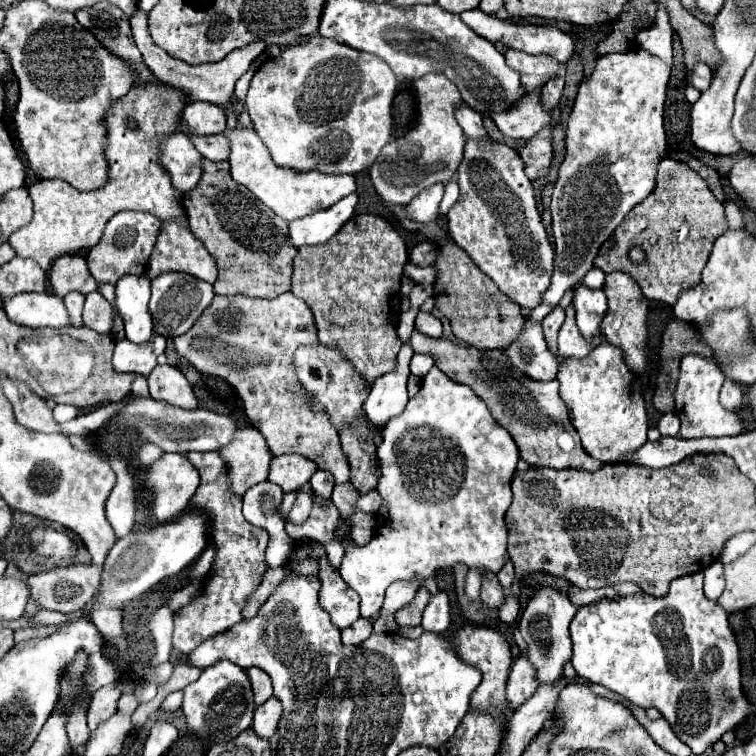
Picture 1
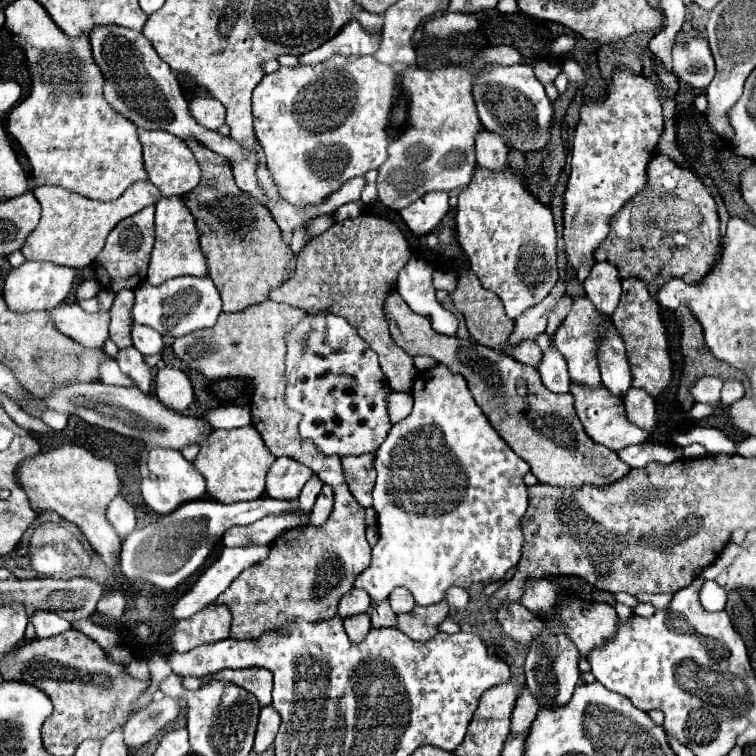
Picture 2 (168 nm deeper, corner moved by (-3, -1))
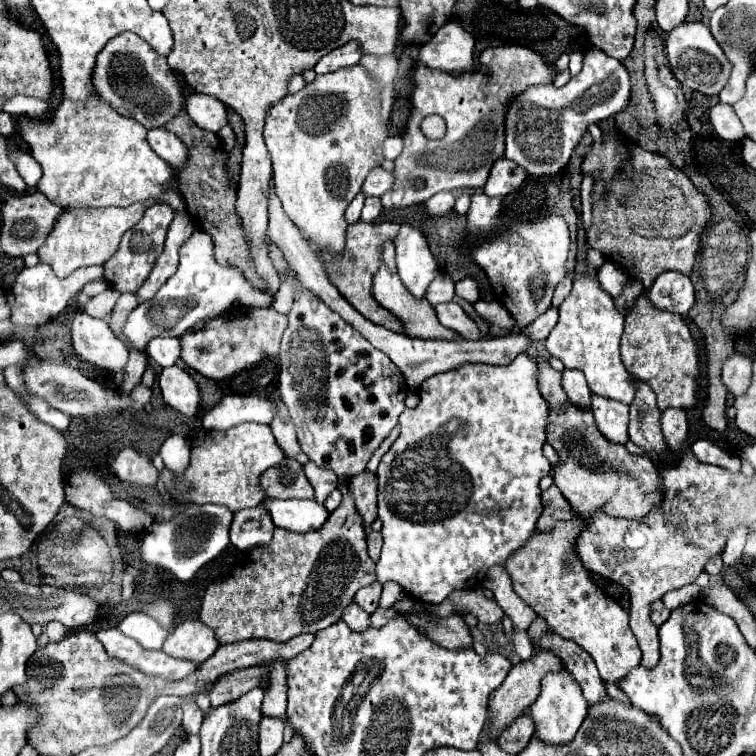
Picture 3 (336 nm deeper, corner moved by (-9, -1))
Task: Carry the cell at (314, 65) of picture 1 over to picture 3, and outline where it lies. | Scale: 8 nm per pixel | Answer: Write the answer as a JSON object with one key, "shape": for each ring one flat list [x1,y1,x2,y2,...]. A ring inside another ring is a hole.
{"shape":[[360,65,336,71,332,75,316,75,314,83,308,83,296,95,286,95,270,109,264,127,264,139,272,155,274,189,282,201,284,213,300,229,302,237,314,251,328,251,336,257,340,257,344,251,348,227,344,211,360,193,366,175,374,167,382,165,382,143,386,137,388,129,380,121,380,107,376,107,376,83,368,79,368,71,364,71],[316,97,324,97,324,101,312,101]]}

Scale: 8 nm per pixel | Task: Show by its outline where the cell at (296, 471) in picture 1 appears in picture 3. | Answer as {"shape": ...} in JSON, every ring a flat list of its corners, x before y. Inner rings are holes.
{"shape":[[288,457,260,475,260,487,268,499,314,499,314,489,302,465]]}

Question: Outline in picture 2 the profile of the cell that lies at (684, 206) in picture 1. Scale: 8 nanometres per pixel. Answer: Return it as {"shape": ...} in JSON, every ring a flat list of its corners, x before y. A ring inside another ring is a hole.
{"shape":[[654,155,648,163,646,187,614,215,610,221,610,235,604,239,602,247,594,253,596,261,608,261,618,269,620,279,638,277,646,283,650,295,656,299,662,285,670,279,682,279,684,283,698,283,714,267,716,255,720,251,720,221,716,213,716,203,708,187,688,169,678,167,666,155]]}

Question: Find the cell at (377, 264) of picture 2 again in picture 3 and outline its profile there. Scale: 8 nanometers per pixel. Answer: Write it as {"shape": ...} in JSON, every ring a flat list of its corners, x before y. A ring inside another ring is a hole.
{"shape":[[352,223,348,227,348,243,346,243,346,251,344,255,340,255,340,267,336,267,336,271,332,271,332,267,328,267,328,263,324,263,326,273,330,275,330,281,336,285,336,289,348,299,348,303,362,313,368,321,382,325,390,331,402,331,402,323,384,307,380,307,376,303,376,299,372,299,370,295,370,281,372,275,376,273,376,267,380,263,380,245,384,243,386,237,394,237,398,233,398,225,396,223]]}

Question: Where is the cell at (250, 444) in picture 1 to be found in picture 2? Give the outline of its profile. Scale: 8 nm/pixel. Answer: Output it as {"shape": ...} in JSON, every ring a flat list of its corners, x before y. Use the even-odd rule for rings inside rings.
{"shape":[[246,425,238,429,216,429,210,439,200,447,198,457,192,461,206,479,208,495,220,503,252,501,264,495,266,473,274,463,274,455,264,445,256,427]]}

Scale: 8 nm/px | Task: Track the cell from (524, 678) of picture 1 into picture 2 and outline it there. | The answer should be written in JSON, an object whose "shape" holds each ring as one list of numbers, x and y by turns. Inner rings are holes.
{"shape":[[524,685,520,689,520,695,514,703,512,709,512,733,524,733,530,729,530,723,534,721,536,713,538,713,538,701,534,699,534,695,530,695,528,687]]}

